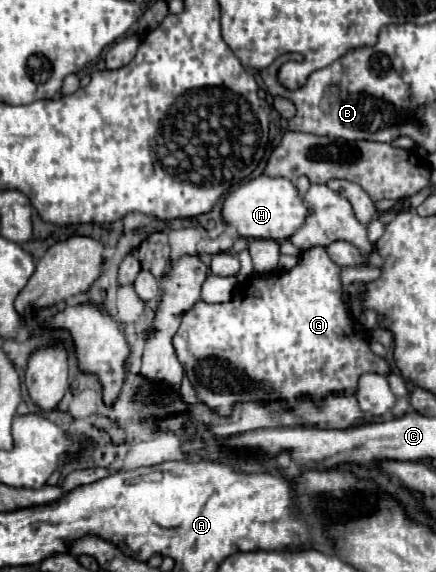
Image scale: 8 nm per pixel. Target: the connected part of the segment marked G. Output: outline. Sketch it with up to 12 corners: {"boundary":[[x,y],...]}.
{"boundary":[[326,247],[198,301],[174,335],[200,403],[356,395],[390,375]]}

